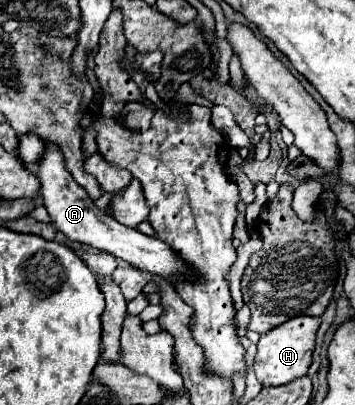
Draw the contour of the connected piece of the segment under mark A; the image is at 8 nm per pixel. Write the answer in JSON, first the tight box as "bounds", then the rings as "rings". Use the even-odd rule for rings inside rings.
{"bounds":[37,143,191,281],"rings":[[[45,143],[45,151],[37,163],[37,175],[41,179],[41,195],[43,195],[45,207],[49,211],[49,217],[51,217],[53,225],[67,239],[91,245],[91,247],[101,249],[101,251],[107,251],[107,253],[115,255],[117,259],[123,259],[125,263],[129,263],[141,271],[155,273],[155,275],[161,275],[165,279],[171,279],[171,281],[185,277],[185,275],[191,275],[191,271],[185,267],[185,263],[175,255],[175,251],[167,243],[163,243],[155,237],[147,237],[147,235],[139,233],[137,229],[123,227],[111,215],[103,213],[91,201],[87,191],[75,183],[73,175],[65,167],[63,151],[59,151],[53,143]]]}

